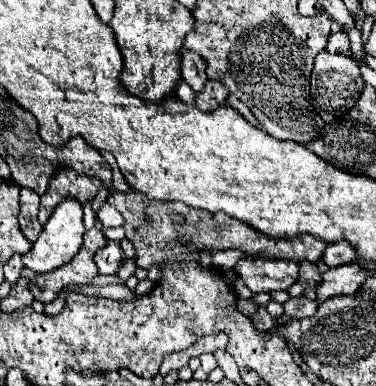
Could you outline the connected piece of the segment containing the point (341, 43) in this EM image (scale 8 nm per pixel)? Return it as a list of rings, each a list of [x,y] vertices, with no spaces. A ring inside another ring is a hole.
[[[335,32],[329,36],[327,40],[327,52],[331,54],[345,54],[345,56],[351,56],[351,50],[349,50],[349,36],[345,32]]]

